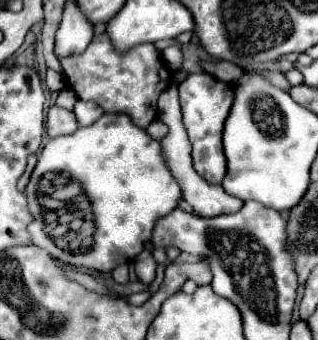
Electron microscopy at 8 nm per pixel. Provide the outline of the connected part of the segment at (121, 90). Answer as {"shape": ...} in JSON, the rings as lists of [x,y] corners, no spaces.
{"shape":[[[106,33],[94,37],[84,53],[64,57],[60,63],[68,87],[78,95],[78,99],[94,101],[106,113],[126,113],[132,123],[142,129],[146,129],[156,119],[156,101],[172,81],[170,69],[164,65],[160,51],[154,45],[140,45],[140,49],[120,55],[112,49]]]}

